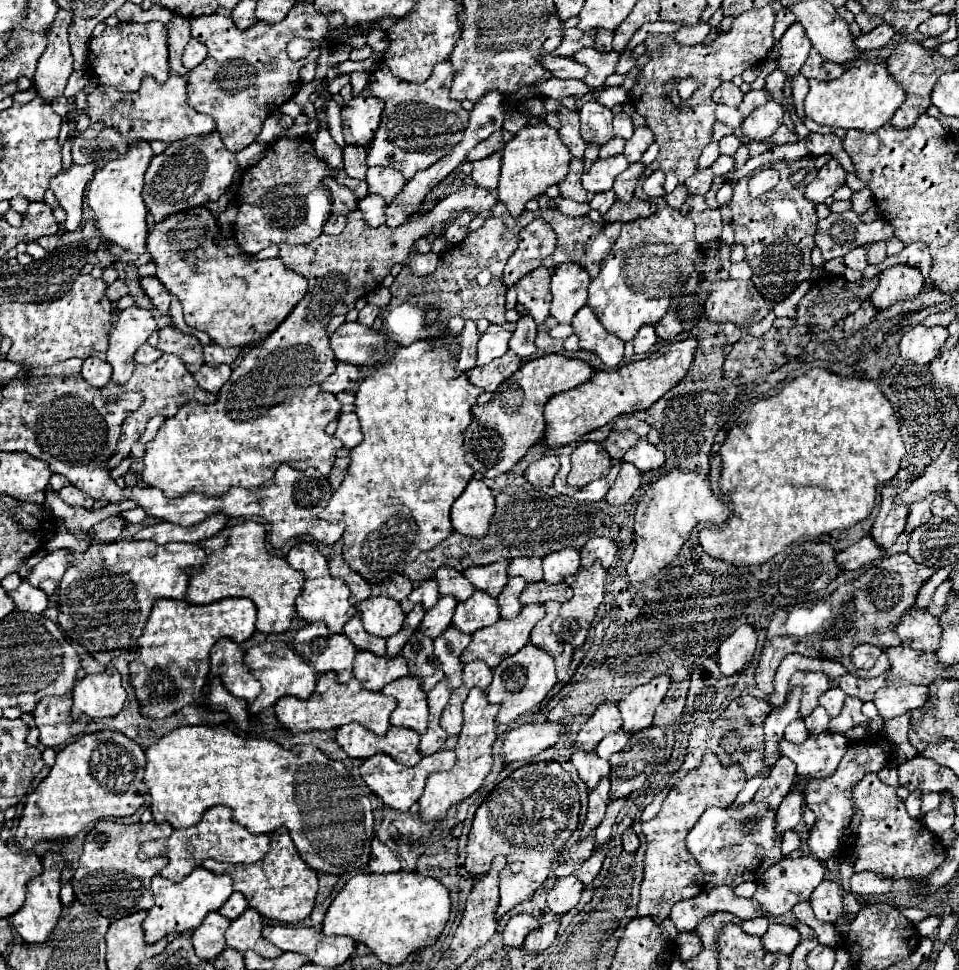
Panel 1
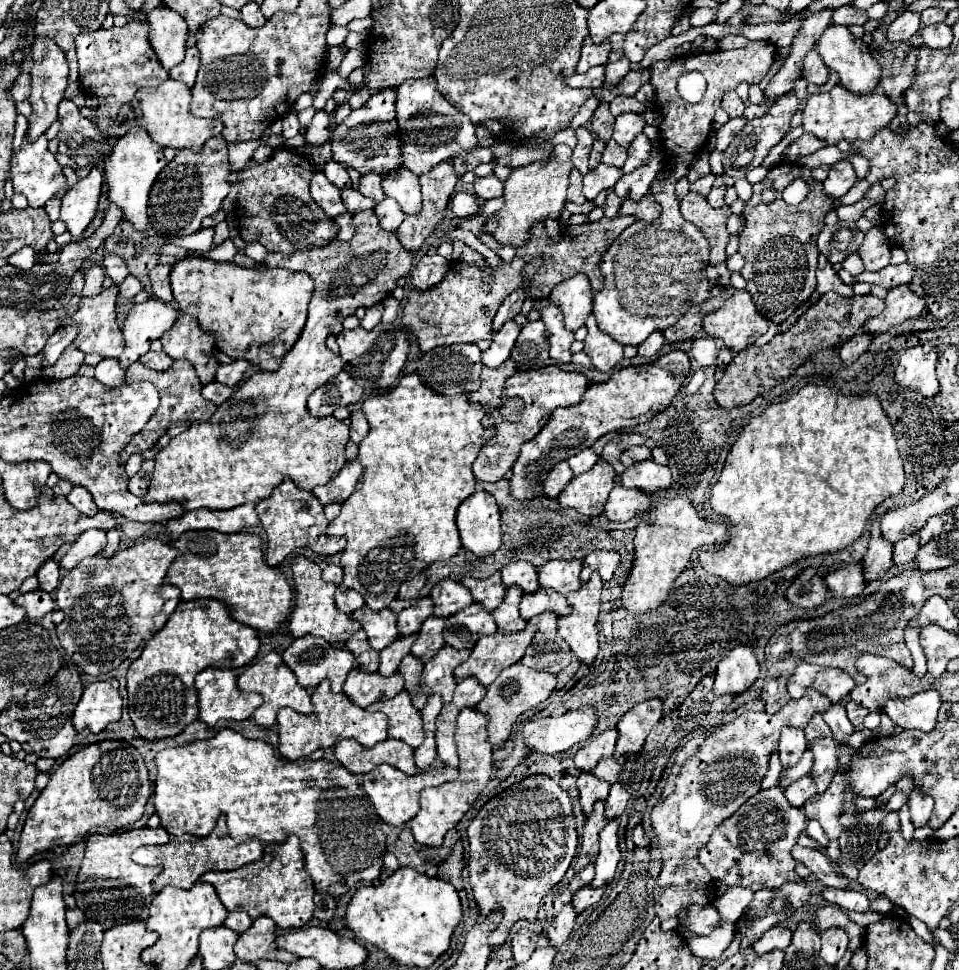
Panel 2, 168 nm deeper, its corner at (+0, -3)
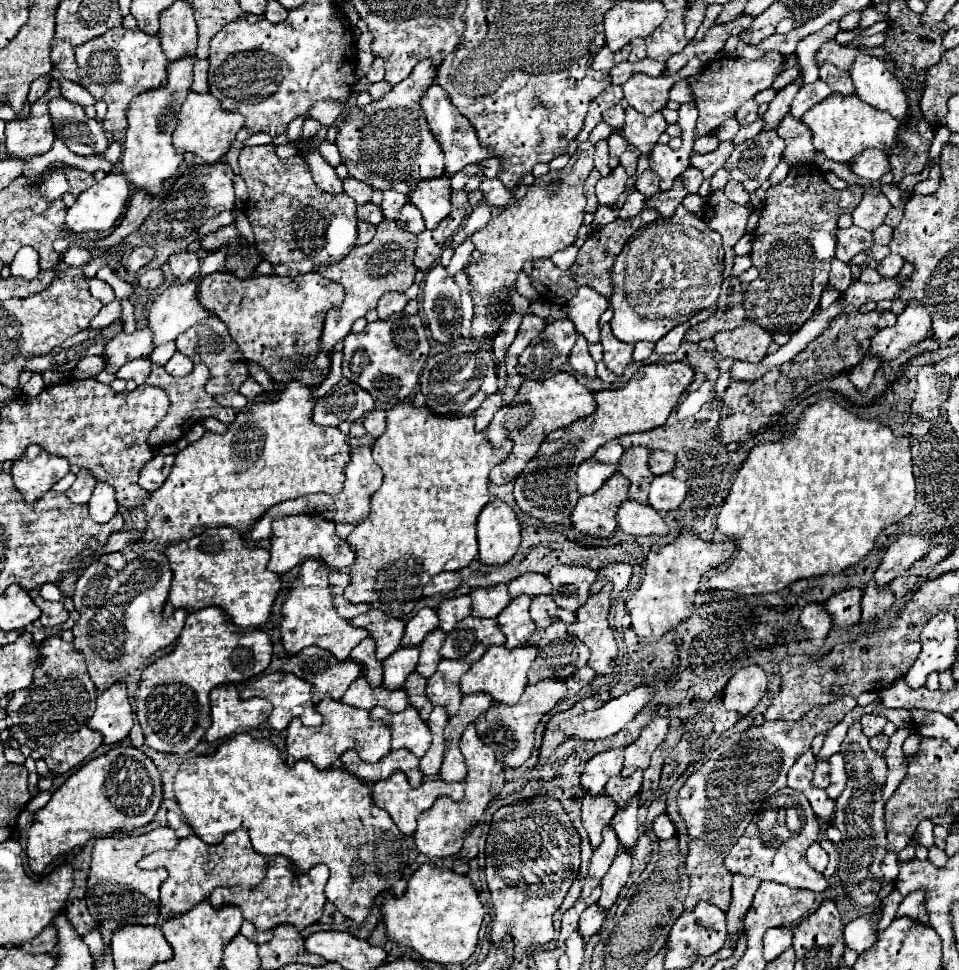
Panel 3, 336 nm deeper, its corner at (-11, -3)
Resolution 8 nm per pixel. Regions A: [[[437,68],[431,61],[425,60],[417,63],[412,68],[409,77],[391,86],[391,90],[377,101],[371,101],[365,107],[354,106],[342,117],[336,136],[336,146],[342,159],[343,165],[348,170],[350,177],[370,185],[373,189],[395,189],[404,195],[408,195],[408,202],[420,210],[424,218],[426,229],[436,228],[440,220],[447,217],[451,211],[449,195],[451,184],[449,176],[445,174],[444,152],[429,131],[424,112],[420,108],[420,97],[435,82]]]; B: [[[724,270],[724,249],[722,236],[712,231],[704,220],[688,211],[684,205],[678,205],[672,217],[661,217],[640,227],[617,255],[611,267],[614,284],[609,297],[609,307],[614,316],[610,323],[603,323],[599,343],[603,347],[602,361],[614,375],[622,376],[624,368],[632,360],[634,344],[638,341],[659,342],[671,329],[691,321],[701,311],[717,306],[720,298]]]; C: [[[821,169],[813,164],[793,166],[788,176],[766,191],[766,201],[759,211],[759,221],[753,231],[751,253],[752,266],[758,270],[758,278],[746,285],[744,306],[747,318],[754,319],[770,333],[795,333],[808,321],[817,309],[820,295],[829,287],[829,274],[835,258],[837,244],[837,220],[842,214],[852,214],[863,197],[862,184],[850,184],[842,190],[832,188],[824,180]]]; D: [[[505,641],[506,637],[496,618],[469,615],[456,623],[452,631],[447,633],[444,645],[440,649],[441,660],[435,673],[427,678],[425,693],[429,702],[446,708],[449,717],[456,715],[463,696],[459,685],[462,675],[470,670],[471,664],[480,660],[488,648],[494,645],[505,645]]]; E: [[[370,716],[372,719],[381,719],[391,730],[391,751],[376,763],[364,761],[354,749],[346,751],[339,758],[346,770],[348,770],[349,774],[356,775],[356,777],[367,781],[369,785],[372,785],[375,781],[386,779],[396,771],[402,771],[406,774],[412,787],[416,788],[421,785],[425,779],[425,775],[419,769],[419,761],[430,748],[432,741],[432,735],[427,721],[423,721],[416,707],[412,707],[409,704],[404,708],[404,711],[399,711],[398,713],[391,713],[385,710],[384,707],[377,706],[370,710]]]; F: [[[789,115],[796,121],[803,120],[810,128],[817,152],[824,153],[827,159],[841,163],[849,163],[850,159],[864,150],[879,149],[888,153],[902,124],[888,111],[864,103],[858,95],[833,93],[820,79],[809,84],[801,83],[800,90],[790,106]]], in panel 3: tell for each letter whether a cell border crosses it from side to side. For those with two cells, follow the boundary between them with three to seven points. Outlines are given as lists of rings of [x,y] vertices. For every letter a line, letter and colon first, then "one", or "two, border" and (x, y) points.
A: two, border (445, 175), (422, 178), (408, 194)
B: two, border (609, 323), (611, 332), (617, 338), (633, 344)
C: one
D: two, border (441, 658), (463, 658), (470, 664)
E: two, border (391, 750), (404, 747), (419, 758)
F: two, border (832, 93), (816, 103), (802, 117), (803, 119)

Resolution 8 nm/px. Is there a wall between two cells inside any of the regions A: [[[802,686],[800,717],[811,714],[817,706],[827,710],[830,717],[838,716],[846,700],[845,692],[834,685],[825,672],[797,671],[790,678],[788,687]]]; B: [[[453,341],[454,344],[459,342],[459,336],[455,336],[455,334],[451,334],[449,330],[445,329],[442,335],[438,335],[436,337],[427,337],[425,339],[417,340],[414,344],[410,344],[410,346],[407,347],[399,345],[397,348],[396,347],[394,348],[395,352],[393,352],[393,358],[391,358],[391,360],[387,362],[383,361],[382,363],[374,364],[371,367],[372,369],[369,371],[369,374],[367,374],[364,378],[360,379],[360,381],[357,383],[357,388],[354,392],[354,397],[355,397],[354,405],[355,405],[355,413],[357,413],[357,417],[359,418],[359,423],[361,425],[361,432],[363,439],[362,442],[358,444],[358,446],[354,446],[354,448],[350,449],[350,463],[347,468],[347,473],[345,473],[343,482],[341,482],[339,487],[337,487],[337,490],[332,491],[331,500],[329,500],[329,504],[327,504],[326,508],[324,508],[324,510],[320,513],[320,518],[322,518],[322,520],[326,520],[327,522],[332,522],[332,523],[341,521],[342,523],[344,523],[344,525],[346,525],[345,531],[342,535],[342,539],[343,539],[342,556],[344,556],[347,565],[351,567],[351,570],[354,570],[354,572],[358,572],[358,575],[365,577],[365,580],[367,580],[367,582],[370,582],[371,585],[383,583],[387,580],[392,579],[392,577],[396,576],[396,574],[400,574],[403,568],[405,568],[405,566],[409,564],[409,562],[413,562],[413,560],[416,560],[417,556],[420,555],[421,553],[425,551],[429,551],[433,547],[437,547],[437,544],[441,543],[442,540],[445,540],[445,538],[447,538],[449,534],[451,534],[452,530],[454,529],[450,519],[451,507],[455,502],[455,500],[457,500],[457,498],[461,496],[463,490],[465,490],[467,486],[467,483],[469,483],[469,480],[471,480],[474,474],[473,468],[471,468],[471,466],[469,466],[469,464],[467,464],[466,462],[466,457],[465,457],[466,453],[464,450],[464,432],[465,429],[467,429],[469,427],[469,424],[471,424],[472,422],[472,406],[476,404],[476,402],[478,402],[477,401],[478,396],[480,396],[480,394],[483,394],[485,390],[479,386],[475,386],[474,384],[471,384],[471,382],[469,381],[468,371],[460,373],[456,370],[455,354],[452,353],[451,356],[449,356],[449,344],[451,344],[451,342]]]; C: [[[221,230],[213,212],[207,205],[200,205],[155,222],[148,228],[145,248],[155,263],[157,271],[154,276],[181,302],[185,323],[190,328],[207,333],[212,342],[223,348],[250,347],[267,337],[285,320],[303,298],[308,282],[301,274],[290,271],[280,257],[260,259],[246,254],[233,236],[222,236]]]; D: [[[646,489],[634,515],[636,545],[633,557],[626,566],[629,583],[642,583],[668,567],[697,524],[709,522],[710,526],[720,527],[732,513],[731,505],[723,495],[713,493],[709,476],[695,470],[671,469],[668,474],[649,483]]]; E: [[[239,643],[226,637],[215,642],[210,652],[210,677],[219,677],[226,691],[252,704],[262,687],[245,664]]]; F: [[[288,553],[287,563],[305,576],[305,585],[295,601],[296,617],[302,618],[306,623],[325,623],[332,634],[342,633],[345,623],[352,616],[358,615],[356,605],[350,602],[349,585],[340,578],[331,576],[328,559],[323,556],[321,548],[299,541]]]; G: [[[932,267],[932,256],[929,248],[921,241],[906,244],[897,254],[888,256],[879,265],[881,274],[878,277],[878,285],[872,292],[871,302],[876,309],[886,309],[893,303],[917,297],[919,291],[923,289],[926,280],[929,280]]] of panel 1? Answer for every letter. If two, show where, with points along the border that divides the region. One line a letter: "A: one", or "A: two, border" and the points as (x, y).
A: two, border (834, 685), (829, 687), (817, 699), (818, 705)
B: one
C: one
D: one
E: one
F: one
G: two, border (881, 271), (894, 263), (908, 263), (911, 266), (915, 266), (927, 279)

